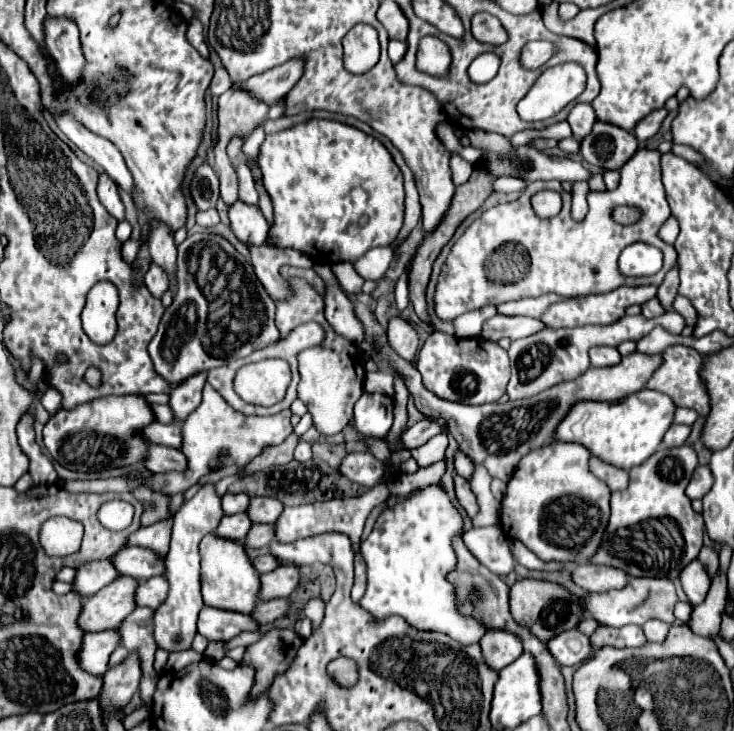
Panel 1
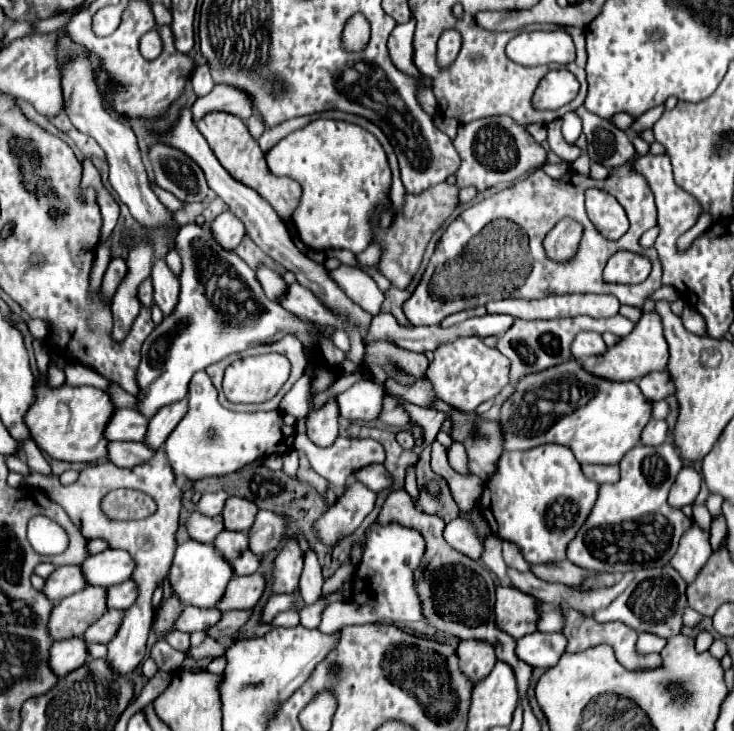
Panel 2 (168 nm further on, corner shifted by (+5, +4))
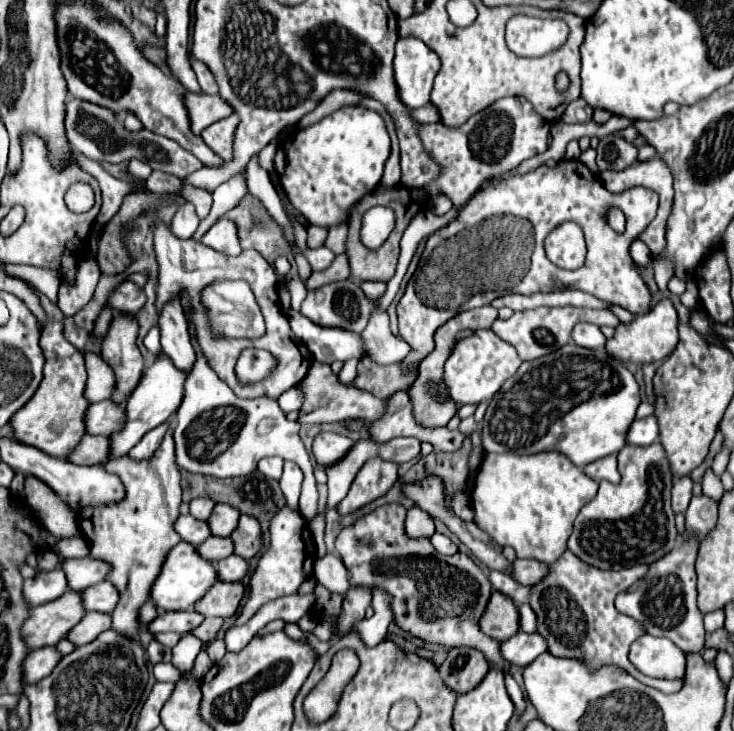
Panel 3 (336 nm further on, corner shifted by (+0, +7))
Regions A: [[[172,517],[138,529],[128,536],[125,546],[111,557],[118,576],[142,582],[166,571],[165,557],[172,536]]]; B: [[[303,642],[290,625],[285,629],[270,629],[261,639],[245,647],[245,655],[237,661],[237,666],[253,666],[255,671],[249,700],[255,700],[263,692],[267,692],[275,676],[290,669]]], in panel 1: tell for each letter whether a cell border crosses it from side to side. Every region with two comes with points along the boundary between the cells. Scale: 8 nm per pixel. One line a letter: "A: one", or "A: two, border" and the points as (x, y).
A: two, border (125, 546), (135, 545), (150, 548), (164, 558)
B: one

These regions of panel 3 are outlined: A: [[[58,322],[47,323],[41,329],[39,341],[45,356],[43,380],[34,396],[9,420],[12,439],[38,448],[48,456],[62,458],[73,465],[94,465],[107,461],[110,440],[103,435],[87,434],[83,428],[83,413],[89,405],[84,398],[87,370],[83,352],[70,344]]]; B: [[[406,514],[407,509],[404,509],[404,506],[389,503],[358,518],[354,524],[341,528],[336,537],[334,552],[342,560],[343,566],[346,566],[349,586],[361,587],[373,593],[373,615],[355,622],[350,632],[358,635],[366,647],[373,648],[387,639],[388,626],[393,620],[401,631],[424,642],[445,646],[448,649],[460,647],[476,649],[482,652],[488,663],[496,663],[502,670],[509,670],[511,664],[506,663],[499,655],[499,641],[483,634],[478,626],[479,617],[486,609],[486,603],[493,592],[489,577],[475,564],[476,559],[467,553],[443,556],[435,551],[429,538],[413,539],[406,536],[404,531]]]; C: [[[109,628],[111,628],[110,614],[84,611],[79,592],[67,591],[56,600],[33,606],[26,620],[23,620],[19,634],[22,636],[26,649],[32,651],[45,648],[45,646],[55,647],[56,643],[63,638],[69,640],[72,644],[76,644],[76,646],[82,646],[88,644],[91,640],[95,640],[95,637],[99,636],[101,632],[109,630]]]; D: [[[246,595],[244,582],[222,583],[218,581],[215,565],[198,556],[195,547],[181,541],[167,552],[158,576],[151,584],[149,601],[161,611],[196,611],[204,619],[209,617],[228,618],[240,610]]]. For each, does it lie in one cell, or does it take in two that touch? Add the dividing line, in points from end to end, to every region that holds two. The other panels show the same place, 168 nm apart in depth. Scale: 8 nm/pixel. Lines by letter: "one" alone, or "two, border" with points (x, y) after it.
A: two, border (86, 433), (74, 446), (62, 458)
B: two, border (372, 592), (374, 590), (383, 590), (389, 596), (389, 605), (393, 619)
C: two, border (86, 612), (65, 634), (65, 637)
D: two, border (217, 581), (195, 603), (193, 606), (194, 610)

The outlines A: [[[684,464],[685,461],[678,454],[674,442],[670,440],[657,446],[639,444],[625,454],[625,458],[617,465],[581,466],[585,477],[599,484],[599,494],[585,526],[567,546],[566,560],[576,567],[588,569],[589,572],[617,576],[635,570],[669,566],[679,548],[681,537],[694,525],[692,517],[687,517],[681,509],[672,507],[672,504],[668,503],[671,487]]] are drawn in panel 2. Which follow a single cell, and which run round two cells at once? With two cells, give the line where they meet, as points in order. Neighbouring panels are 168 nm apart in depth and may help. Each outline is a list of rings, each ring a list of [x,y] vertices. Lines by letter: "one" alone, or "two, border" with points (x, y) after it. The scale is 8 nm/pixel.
A: two, border (618, 464), (618, 479), (613, 483), (604, 483), (599, 486)

